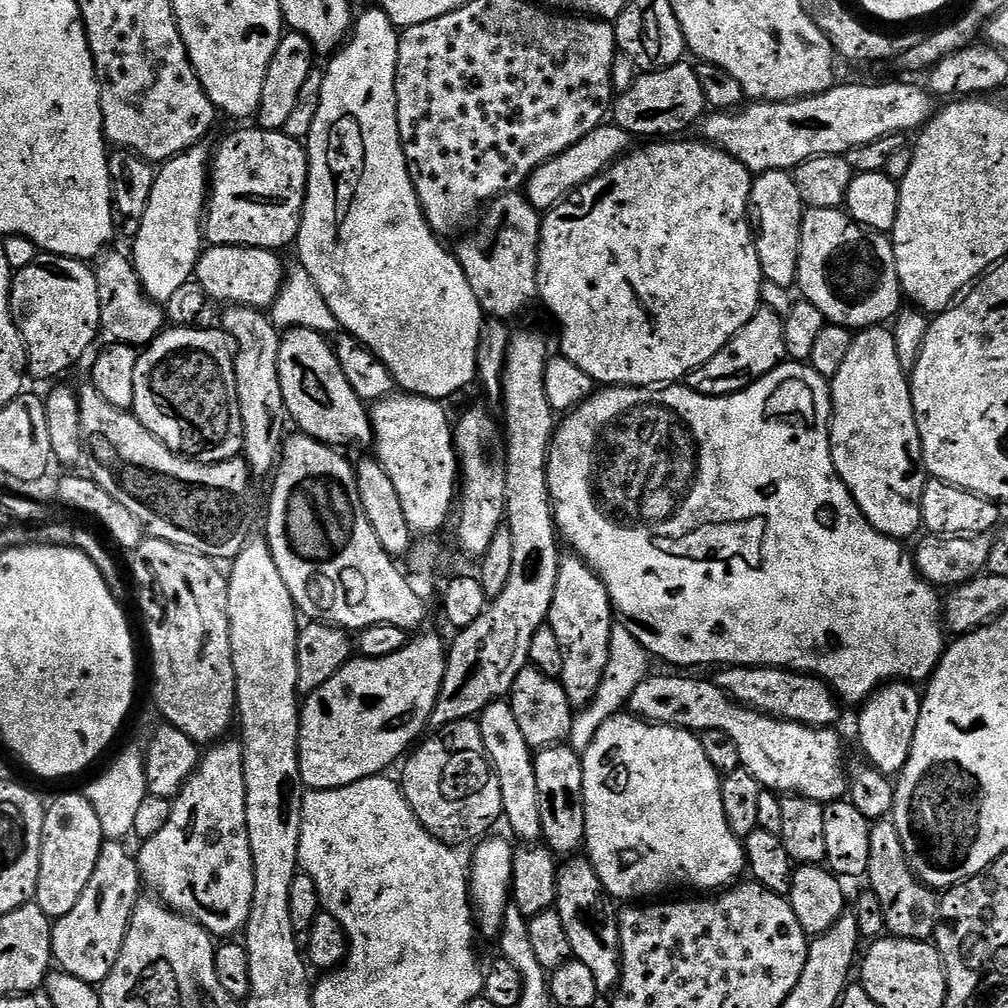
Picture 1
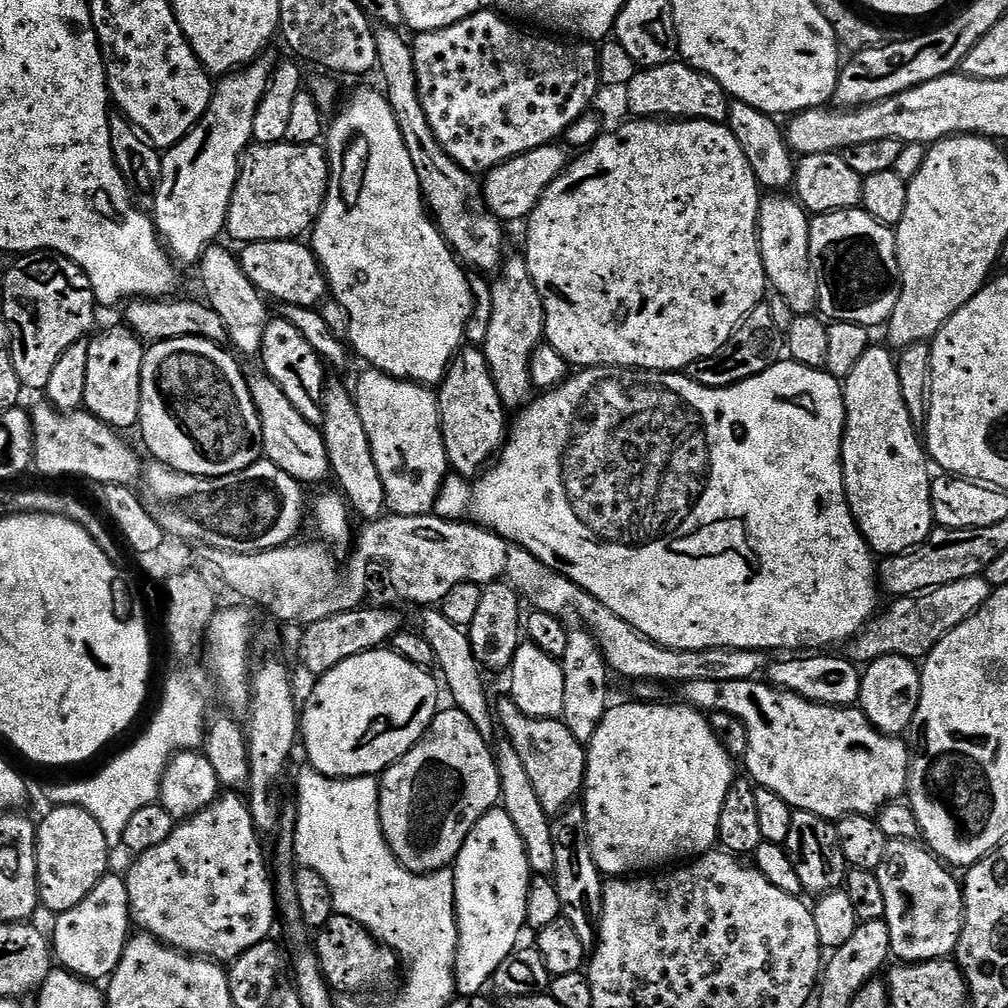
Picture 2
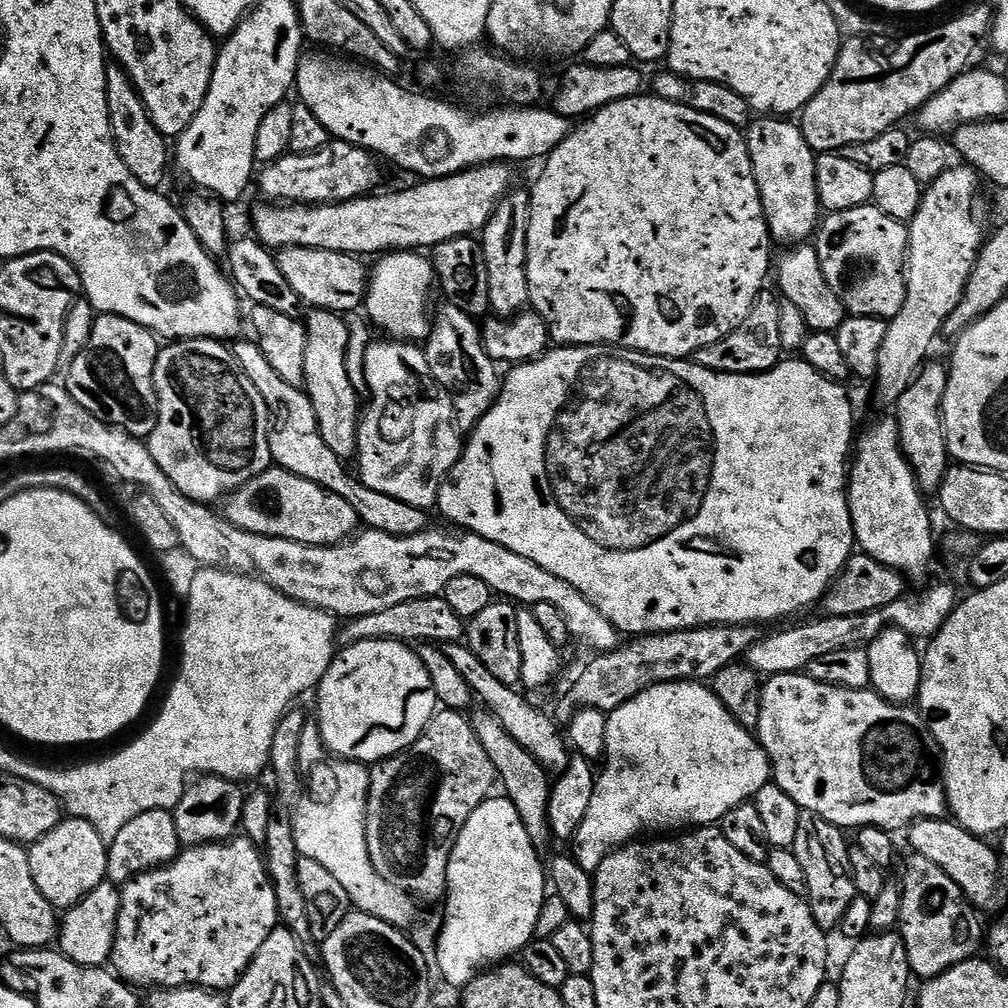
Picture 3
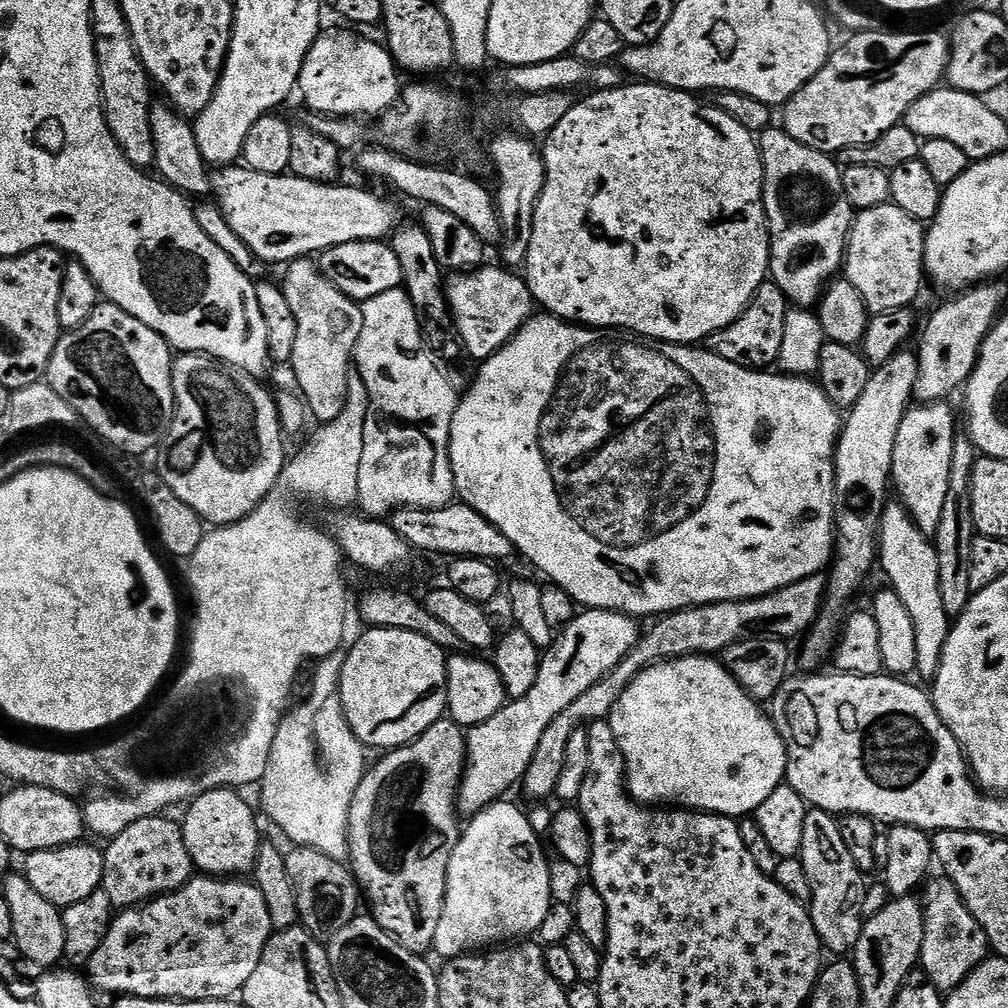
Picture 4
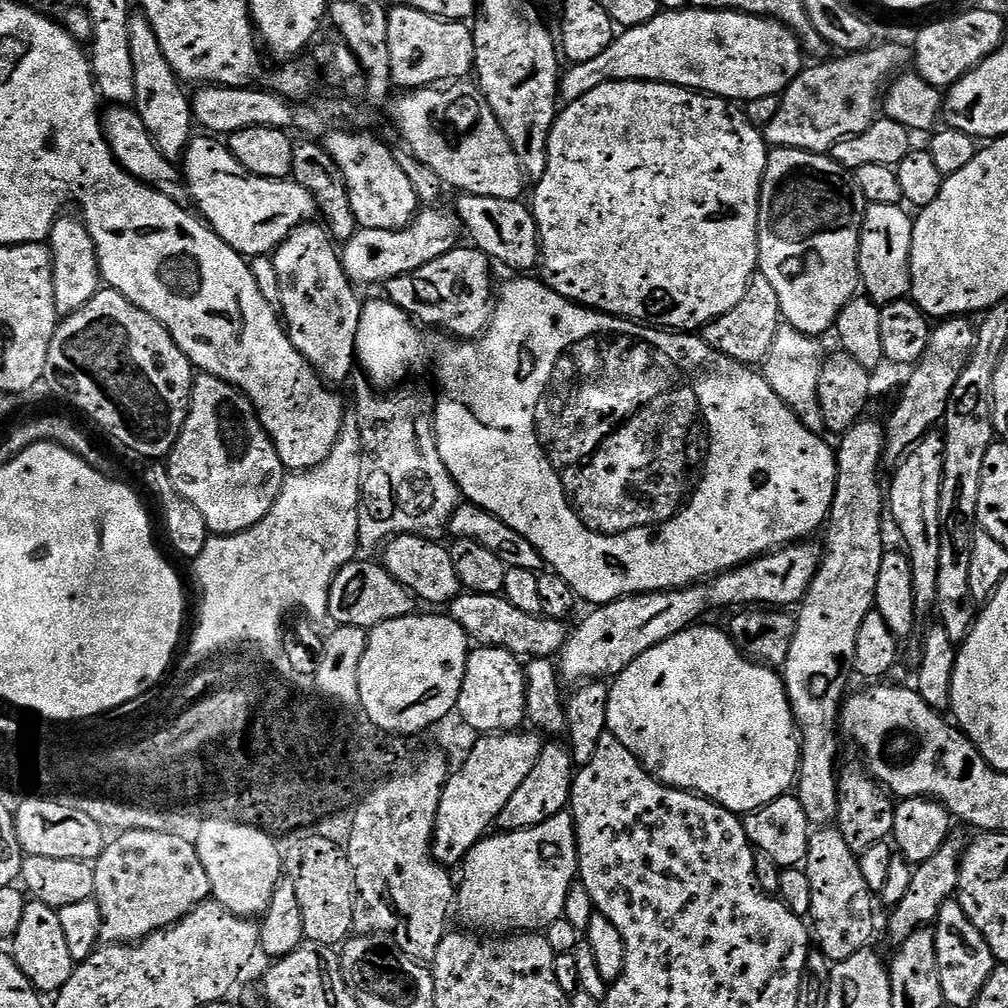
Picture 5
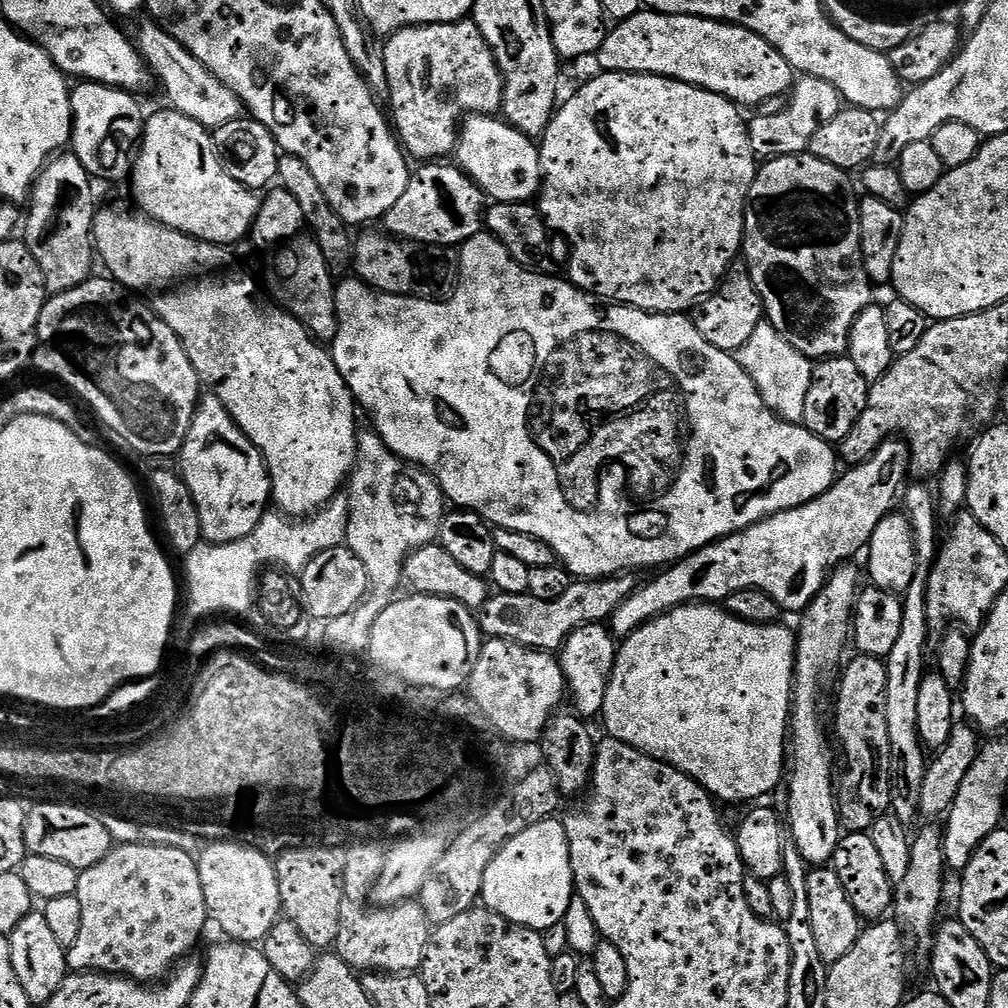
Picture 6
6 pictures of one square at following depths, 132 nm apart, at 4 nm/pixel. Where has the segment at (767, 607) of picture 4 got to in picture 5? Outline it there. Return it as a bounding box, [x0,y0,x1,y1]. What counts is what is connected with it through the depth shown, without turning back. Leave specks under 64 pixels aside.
[496,742,574,832]

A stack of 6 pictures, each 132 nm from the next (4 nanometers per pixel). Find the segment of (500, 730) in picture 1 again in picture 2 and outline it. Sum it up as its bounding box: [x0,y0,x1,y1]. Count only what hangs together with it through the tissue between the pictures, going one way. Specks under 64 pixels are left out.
[496,740,555,874]

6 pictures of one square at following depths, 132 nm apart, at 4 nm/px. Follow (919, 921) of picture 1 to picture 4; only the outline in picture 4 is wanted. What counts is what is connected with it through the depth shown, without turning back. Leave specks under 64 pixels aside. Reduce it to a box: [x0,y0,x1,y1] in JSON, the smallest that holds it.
[920,878,990,994]

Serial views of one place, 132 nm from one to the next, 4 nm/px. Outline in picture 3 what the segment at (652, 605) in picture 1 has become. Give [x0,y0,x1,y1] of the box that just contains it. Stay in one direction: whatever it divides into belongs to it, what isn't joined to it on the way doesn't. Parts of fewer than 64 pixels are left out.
[438,344,857,638]

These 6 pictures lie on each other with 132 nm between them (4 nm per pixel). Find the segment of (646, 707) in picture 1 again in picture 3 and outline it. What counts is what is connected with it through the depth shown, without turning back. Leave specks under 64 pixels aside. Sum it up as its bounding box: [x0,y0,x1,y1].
[758,672,948,830]

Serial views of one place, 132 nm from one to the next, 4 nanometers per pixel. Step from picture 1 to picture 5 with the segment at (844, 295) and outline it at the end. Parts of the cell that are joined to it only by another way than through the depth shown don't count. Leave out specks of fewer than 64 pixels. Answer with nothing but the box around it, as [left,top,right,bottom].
[860,204,913,306]

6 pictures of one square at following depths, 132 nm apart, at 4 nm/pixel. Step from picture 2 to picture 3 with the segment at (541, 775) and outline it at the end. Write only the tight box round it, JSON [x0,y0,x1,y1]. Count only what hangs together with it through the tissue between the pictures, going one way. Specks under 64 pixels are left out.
[447,642,572,774]

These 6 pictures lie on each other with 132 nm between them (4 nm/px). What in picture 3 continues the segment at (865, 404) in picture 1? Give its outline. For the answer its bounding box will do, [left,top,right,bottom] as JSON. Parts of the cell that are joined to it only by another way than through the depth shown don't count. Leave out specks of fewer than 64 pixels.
[848,419,938,577]

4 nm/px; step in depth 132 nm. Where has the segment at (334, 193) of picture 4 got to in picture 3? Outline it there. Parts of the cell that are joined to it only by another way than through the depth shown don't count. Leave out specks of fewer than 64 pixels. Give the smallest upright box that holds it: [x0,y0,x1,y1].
[252,162,513,257]

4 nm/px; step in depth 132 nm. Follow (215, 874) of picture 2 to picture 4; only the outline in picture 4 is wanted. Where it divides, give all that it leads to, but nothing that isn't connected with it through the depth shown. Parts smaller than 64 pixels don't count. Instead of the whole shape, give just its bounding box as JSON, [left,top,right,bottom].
[86,874,274,1001]

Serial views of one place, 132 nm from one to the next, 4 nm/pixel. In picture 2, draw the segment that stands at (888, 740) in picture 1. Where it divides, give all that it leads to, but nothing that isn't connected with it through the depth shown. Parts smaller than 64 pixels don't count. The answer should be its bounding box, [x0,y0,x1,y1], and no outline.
[858,656,920,736]

